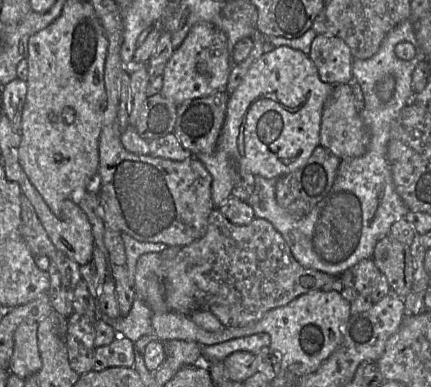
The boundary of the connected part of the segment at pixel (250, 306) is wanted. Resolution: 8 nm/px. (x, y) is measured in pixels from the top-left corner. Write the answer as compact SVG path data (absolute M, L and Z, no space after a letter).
M214 208L209 215L205 235L196 242L181 247L172 260L162 260L159 253L145 253L138 258L134 290L136 297L143 302L146 280L153 273L163 279L165 301L170 311L190 315L196 310L207 310L214 314L224 326L231 327L253 323L269 310L285 306L297 297L321 289L339 278L301 266L293 257L282 235L269 221L255 217L248 225L235 225L217 208Z

